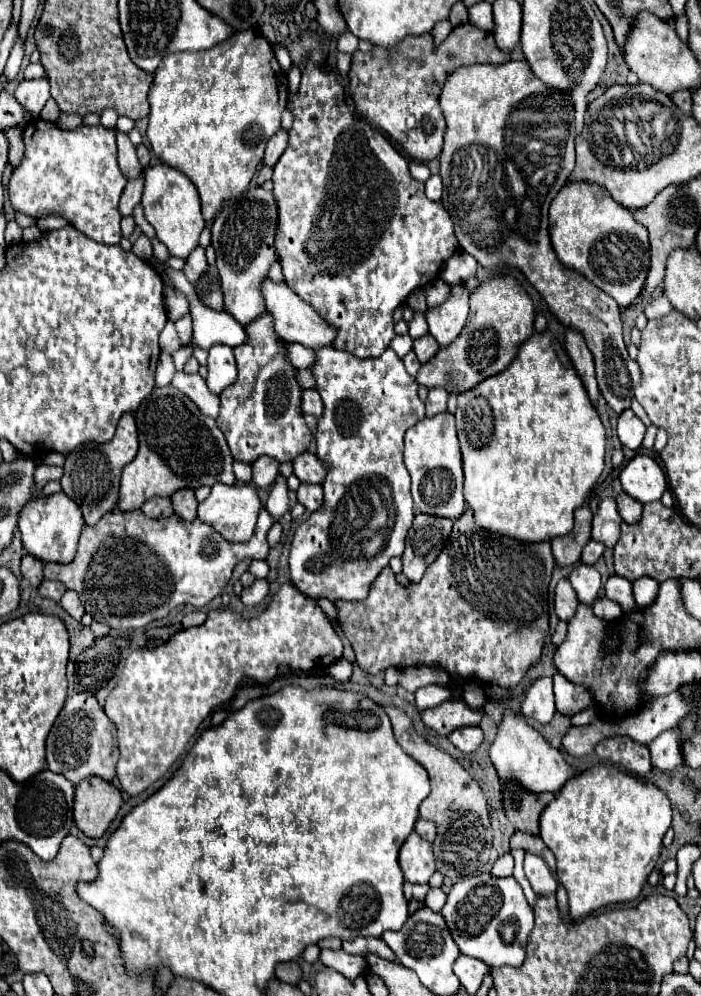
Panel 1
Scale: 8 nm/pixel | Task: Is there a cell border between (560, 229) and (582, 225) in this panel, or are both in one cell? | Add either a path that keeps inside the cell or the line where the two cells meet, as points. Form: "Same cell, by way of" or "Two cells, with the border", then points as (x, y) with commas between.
Same cell, by way of (571, 225)

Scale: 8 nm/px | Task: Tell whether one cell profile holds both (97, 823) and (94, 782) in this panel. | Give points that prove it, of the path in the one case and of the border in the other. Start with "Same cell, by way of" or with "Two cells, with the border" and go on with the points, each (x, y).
Same cell, by way of (97, 799)

